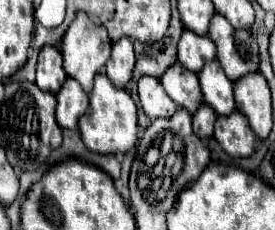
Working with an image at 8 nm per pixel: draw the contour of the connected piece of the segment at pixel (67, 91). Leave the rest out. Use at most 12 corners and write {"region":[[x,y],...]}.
{"region":[[68,77],[56,93],[56,121],[76,129],[88,95]]}

